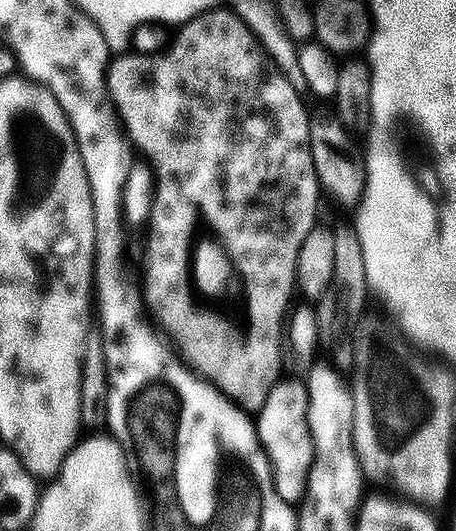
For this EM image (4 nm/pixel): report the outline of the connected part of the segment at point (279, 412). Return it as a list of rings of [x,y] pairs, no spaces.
[[[286,378],[275,383],[265,404],[257,411],[257,429],[259,442],[262,443],[263,450],[271,461],[276,492],[286,502],[299,504],[307,492],[307,481],[315,453],[307,419],[309,412],[307,383],[300,379],[298,382],[295,378]]]

